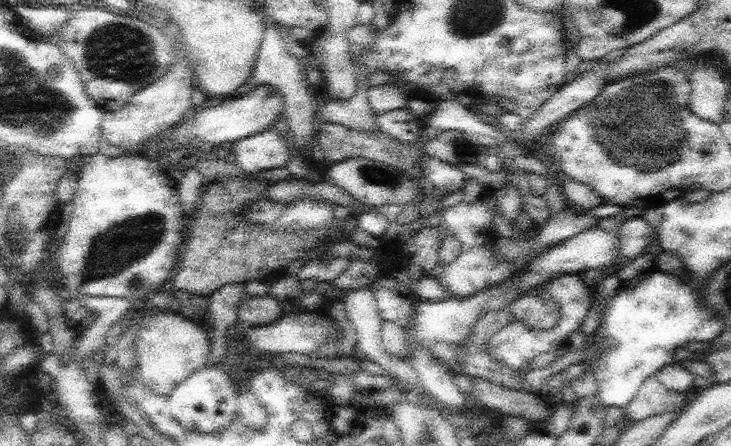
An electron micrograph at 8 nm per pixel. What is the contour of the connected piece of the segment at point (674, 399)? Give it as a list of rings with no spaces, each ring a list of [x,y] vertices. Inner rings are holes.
[[[655,374],[649,376],[639,388],[634,400],[626,407],[624,421],[630,420],[636,424],[644,418],[673,411],[688,406],[690,403],[687,392],[668,390]]]

